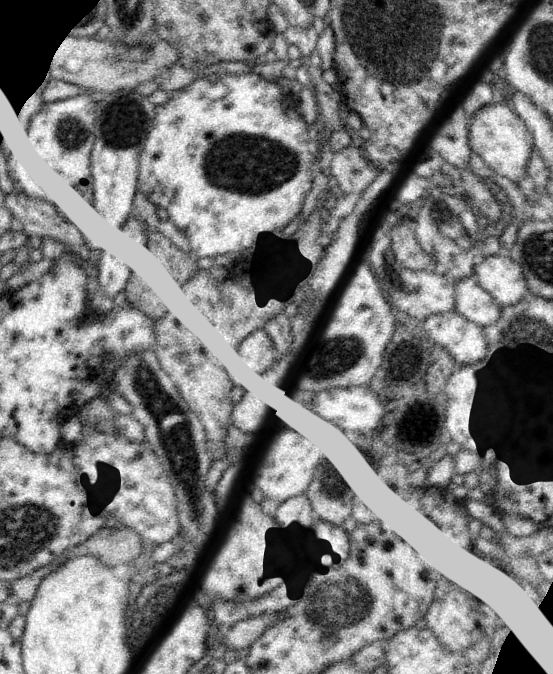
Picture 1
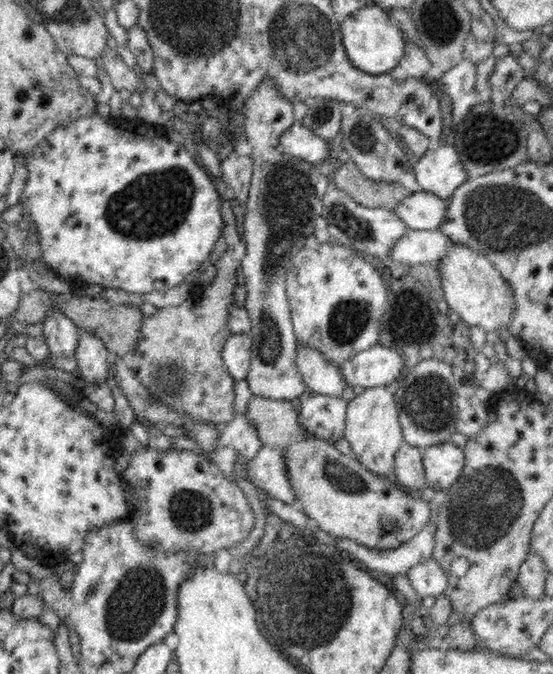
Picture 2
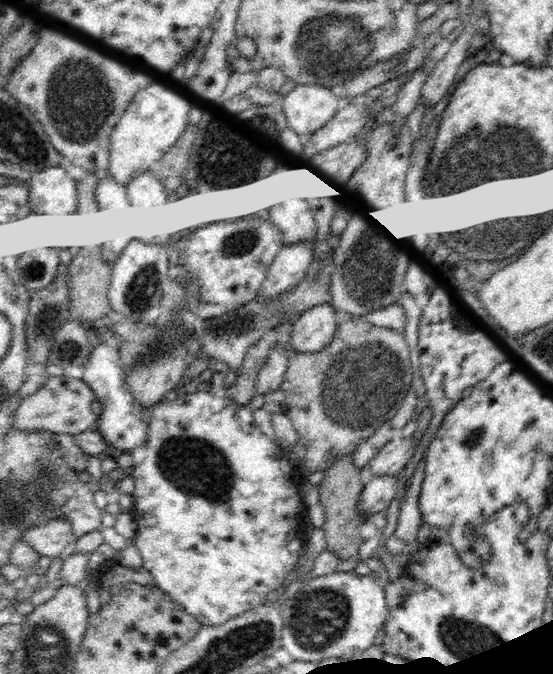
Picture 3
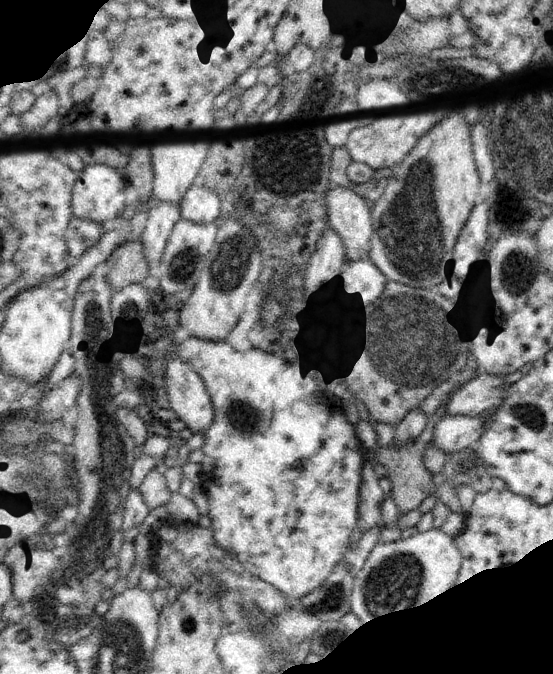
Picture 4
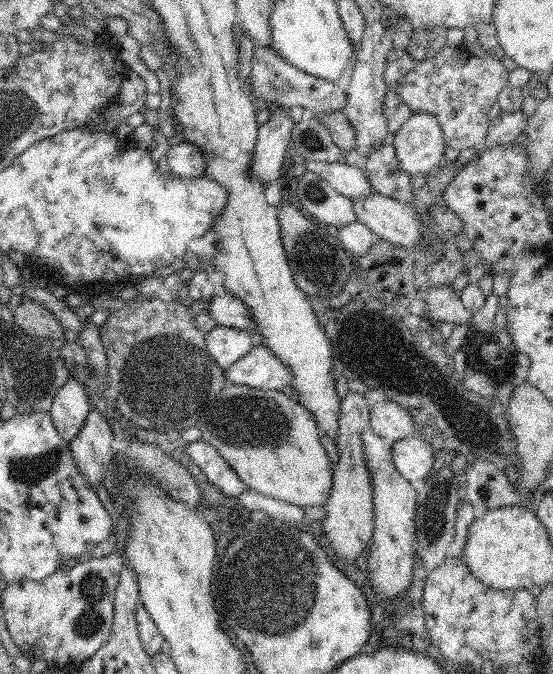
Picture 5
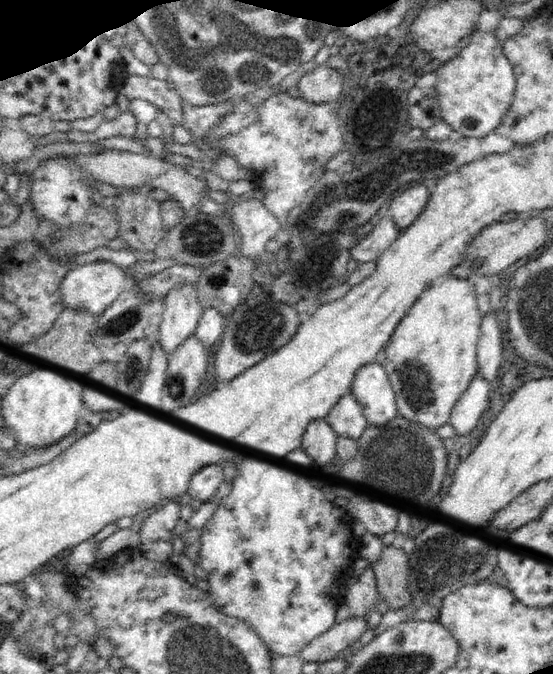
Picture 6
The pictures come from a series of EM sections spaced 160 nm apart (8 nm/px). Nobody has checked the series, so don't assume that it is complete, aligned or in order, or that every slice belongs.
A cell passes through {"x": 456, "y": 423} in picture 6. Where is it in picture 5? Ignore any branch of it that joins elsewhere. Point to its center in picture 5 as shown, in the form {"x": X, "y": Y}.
{"x": 212, "y": 463}

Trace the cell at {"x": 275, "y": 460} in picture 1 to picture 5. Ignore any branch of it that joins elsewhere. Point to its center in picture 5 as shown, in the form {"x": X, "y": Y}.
{"x": 349, "y": 523}

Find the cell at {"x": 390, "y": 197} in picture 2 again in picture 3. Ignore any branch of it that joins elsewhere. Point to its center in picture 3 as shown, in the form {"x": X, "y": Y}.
{"x": 90, "y": 276}

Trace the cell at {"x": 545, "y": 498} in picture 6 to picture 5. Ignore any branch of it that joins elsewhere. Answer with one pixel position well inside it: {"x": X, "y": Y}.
{"x": 94, "y": 449}

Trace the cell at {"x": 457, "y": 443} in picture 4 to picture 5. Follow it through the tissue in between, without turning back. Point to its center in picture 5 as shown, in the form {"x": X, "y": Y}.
{"x": 70, "y": 407}

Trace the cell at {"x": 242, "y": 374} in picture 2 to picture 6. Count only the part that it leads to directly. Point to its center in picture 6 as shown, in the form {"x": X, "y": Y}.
{"x": 347, "y": 417}

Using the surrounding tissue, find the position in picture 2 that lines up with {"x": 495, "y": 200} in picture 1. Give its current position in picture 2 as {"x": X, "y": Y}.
{"x": 414, "y": 103}

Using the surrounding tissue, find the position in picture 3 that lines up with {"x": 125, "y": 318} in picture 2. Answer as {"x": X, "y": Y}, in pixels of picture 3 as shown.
{"x": 317, "y": 456}

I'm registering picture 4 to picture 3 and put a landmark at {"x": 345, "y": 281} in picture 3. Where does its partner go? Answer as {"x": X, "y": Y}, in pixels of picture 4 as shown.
{"x": 384, "y": 240}

